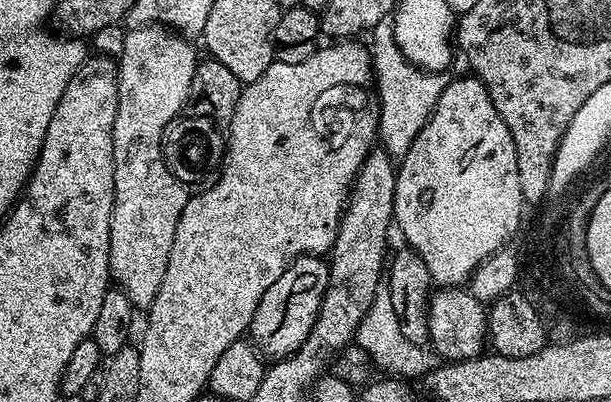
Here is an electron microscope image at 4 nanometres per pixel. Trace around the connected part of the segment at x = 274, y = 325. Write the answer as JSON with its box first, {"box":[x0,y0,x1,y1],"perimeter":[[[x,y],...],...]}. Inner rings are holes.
{"box":[247,255,328,358],"perimeter":[[[310,255],[292,261],[287,271],[283,271],[283,275],[279,275],[279,279],[275,279],[275,283],[267,287],[263,299],[259,299],[259,307],[255,307],[255,315],[247,330],[252,344],[266,358],[289,357],[307,339],[319,315],[328,278],[328,264],[320,256]]]}

